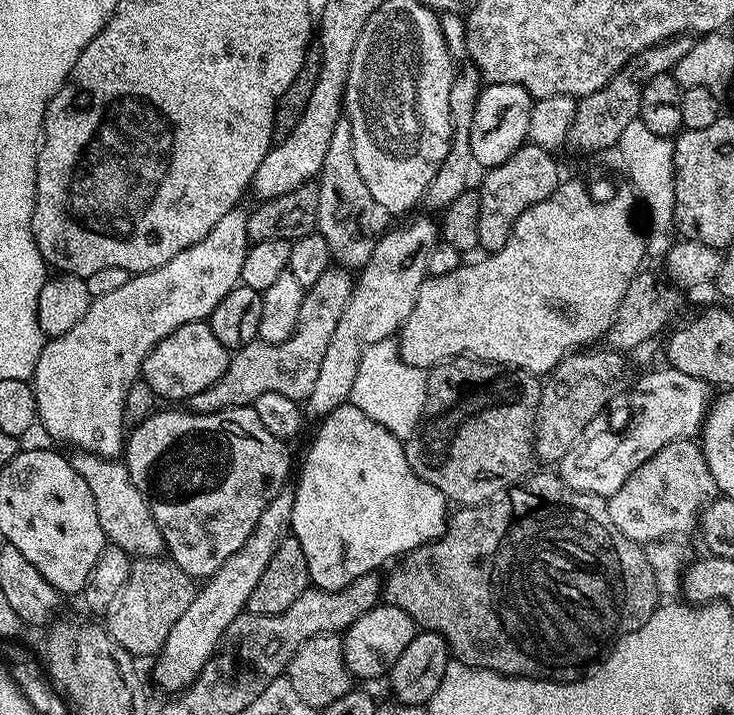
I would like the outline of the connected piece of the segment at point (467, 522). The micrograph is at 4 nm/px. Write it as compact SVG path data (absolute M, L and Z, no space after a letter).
M533 471L519 486L511 489L506 498L475 506L464 506L451 513L444 533L437 540L415 548L395 565L396 569L382 580L383 603L398 610L406 610L410 618L425 632L439 632L448 643L451 659L458 664L469 664L475 668L489 668L503 676L523 676L534 680L567 682L579 680L597 662L612 651L616 641L626 634L638 630L656 613L662 595L655 584L654 571L647 561L647 554L635 540L626 538L610 518L605 497L595 496L582 490L566 486L559 475Z

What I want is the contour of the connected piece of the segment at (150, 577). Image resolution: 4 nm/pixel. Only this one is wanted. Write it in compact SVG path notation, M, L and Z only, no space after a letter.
M160 554L133 559L130 578L126 578L122 594L114 598L106 613L106 627L112 635L112 641L126 649L134 658L155 657L166 642L174 622L178 622L178 618L186 614L186 606L194 602L197 591L197 581L187 576L172 559Z

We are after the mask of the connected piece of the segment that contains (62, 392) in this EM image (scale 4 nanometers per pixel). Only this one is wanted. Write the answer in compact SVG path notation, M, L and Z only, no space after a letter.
M244 206L232 208L230 214L224 215L219 220L218 226L214 226L214 230L210 230L210 234L206 234L206 238L202 238L202 242L198 242L194 246L182 250L182 254L174 254L174 258L170 258L170 262L166 262L166 266L158 266L149 272L138 272L129 275L126 286L122 286L110 294L102 294L95 297L91 306L86 310L86 314L82 314L82 318L78 318L78 322L74 322L74 326L70 326L70 330L66 330L66 334L51 337L45 343L30 381L36 395L36 415L41 429L44 427L54 439L61 440L64 444L73 444L71 447L81 452L93 452L95 456L106 456L109 458L119 457L123 453L126 439L126 425L124 423L126 390L130 390L130 386L141 375L144 367L144 359L148 357L150 350L158 341L170 334L174 334L174 330L178 330L178 326L186 326L186 322L194 322L195 320L207 321L214 310L214 306L218 306L218 302L222 302L222 298L226 298L226 294L230 294L230 290L234 290L240 284L242 262L246 258L250 247L248 231L246 230L248 213L249 209L247 207L244 208Z

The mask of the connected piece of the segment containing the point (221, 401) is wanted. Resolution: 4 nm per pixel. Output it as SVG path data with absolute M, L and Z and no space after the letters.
M330 266L318 282L314 282L312 288L307 289L302 302L302 310L298 310L298 326L290 338L281 344L267 344L265 340L259 338L250 341L246 346L235 349L231 353L226 374L214 382L206 390L194 394L186 402L187 407L194 412L219 412L222 408L247 408L255 405L257 398L262 394L286 394L286 398L307 401L308 395L314 390L314 382L318 379L318 370L322 366L322 357L326 354L326 345L330 343L330 337L334 335L334 330L338 326L338 318L342 318L342 310L352 297L352 287L354 276L349 269L343 266Z

